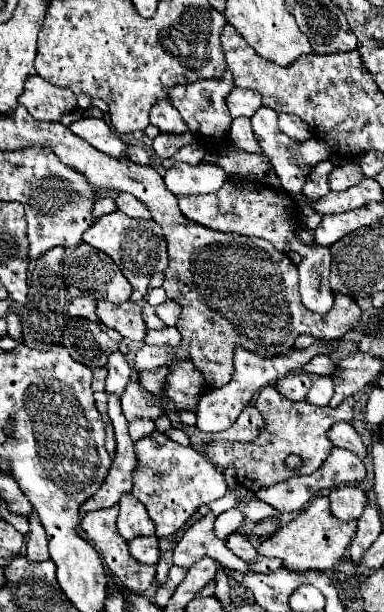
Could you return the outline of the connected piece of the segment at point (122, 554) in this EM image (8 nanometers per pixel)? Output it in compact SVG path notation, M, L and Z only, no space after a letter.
M112 506L112 508L106 508L106 510L98 510L96 516L84 516L84 532L88 534L88 540L94 544L94 548L100 552L100 556L102 556L106 568L110 570L110 574L114 578L118 578L118 582L122 586L126 586L132 592L146 592L152 586L152 582L154 582L156 566L142 564L130 554L126 540L122 540L118 530L116 530L116 518L118 518L118 506Z

